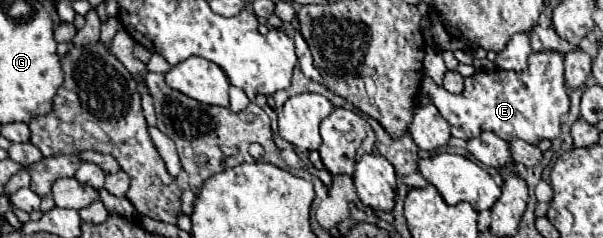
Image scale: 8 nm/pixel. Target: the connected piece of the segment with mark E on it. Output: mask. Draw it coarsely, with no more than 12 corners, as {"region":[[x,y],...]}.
{"region":[[533,52],[523,72],[489,70],[451,94],[423,92],[469,140],[489,130],[539,144],[569,112],[563,54]]}

